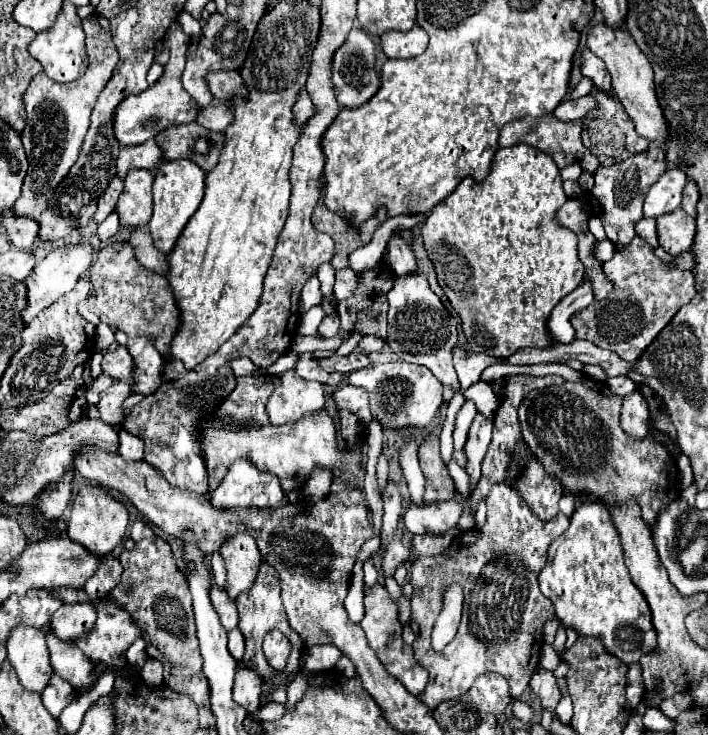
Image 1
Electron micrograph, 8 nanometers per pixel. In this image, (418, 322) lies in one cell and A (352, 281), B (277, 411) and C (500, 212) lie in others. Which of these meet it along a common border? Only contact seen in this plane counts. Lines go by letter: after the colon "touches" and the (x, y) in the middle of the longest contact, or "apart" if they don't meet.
A: apart
B: apart
C: touches (459, 320)

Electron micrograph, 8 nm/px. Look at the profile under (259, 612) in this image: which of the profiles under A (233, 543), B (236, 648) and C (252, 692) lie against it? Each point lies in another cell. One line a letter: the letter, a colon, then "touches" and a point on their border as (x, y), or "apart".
A: touches (253, 581)
B: touches (243, 642)
C: touches (256, 673)

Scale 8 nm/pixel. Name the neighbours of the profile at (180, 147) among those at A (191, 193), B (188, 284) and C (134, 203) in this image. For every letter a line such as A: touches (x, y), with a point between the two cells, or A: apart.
A: touches (190, 161)
B: touches (220, 153)
C: apart

